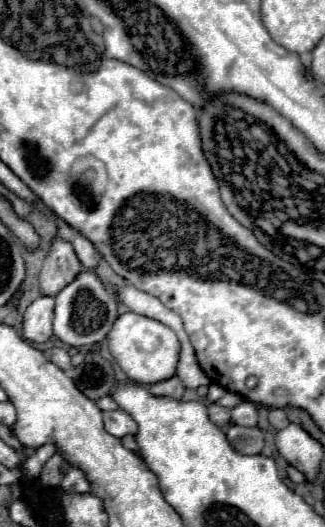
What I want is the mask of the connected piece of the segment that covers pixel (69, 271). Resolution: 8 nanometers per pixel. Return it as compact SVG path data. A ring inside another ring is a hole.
M53 237L39 275L41 293L57 295L59 289L63 289L63 285L69 285L79 271L81 265L75 257L73 245L69 241L63 241L61 237Z

